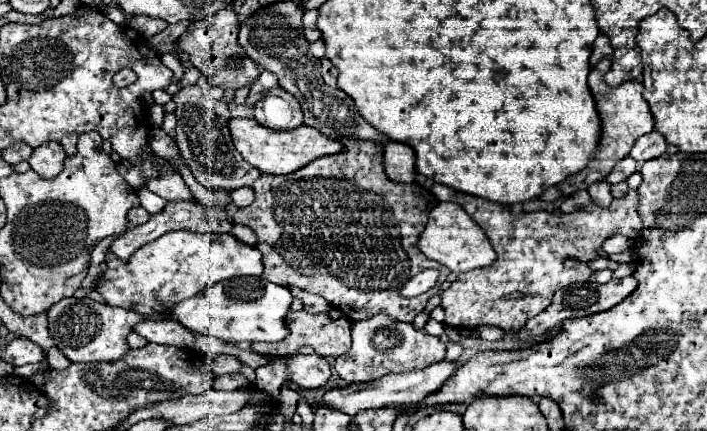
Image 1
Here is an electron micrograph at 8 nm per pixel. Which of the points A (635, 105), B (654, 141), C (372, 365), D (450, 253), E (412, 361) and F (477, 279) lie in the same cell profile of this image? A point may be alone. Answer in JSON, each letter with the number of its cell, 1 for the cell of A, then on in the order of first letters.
{"A":1,"B":2,"C":3,"D":4,"E":3,"F":5}

